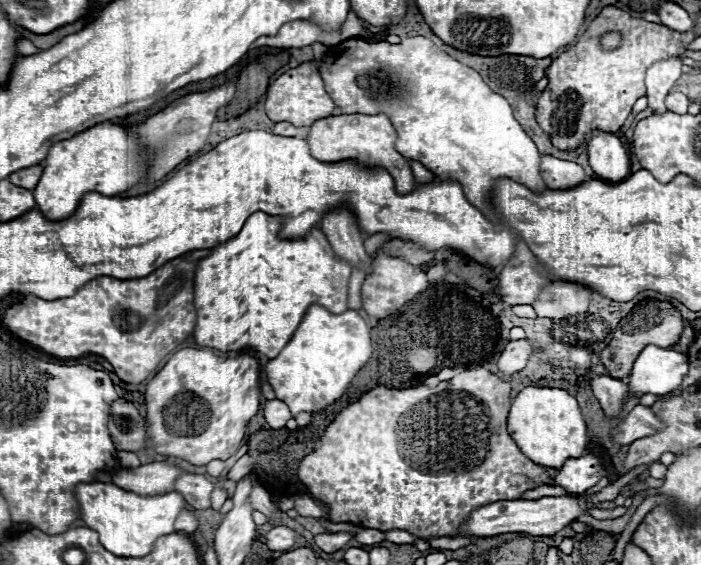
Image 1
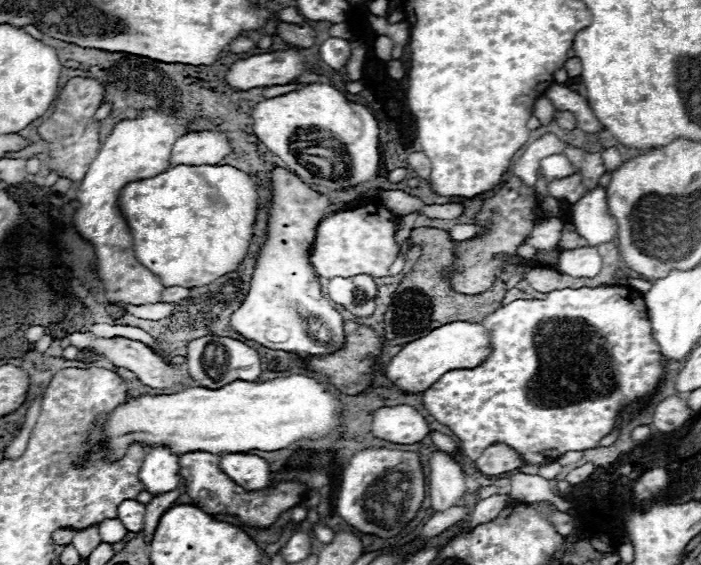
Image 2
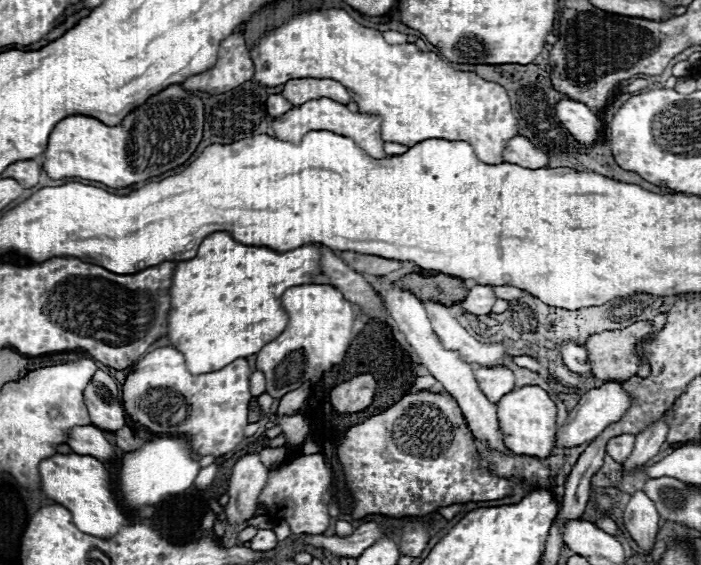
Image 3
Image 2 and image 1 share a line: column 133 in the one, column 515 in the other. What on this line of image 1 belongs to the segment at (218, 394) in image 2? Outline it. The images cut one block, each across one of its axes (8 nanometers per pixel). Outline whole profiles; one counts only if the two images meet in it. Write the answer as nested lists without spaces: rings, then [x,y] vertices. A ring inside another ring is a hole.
[[[524,388],[512,402],[508,434],[514,438],[526,458],[544,468],[562,468],[568,458],[580,458],[588,444],[586,424],[578,402],[560,388]]]

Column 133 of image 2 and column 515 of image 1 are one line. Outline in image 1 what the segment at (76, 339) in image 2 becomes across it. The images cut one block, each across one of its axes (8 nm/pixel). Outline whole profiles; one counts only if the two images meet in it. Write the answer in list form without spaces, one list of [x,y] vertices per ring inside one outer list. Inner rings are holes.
[[[522,338],[522,340],[510,340],[508,346],[504,348],[502,356],[498,358],[498,368],[504,374],[520,372],[526,366],[530,354],[532,354],[530,340],[526,340],[526,338]]]

